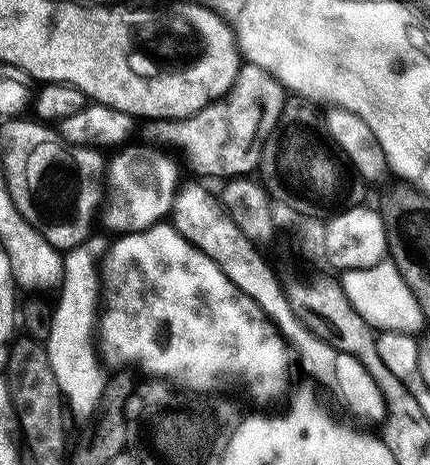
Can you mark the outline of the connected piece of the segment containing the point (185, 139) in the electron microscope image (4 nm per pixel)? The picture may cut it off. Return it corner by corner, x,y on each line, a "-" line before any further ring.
244,62
233,85
220,99
184,119
152,122
151,135
160,139
155,140
160,144
172,143
180,147
188,165
199,175
212,175
218,181
247,177
258,168
263,146
275,131
288,98
285,88
272,75
265,73
265,69

